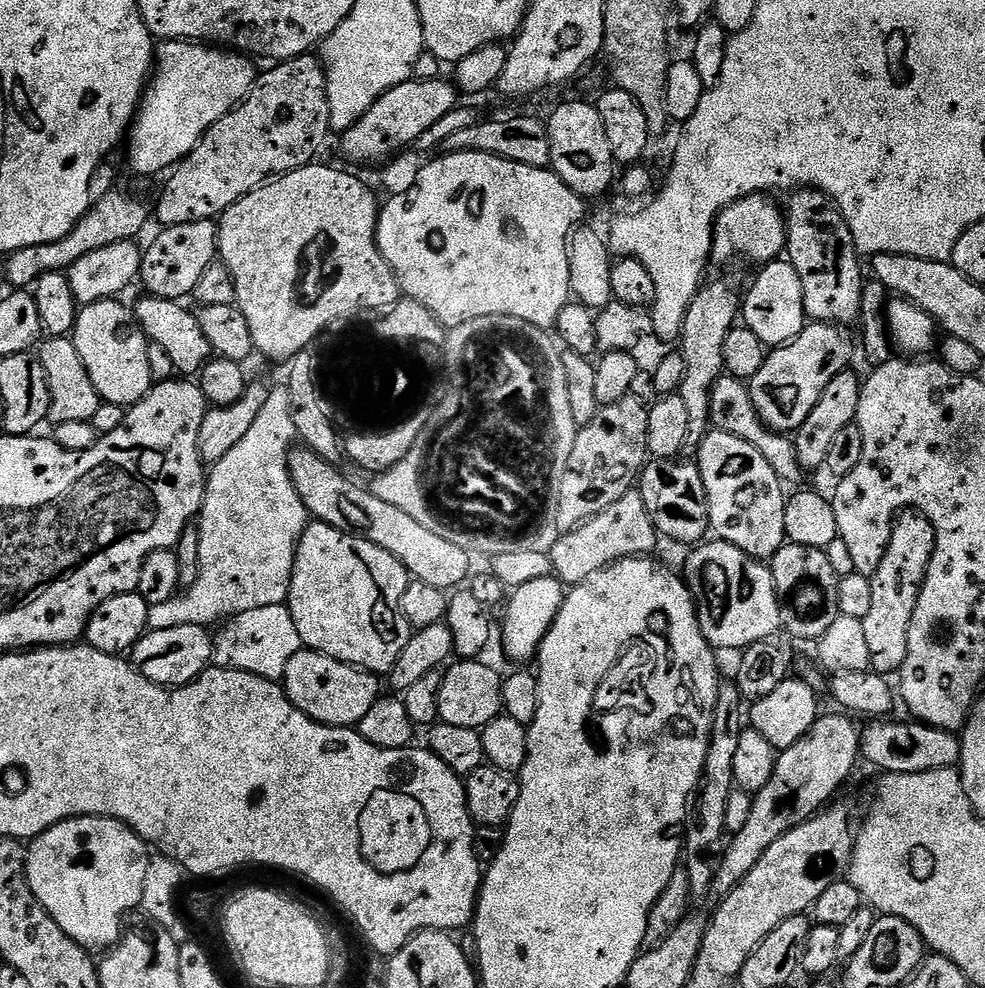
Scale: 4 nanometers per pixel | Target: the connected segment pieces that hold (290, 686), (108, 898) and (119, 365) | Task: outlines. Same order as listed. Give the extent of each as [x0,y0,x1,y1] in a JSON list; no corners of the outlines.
[[282,650,382,728],[24,816,149,950],[70,299,154,406]]

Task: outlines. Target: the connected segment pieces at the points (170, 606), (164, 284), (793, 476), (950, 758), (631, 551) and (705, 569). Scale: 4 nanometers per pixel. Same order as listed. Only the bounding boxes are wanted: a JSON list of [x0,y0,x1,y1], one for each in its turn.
[[148,387,310,630],[139,220,218,301],[708,374,802,482],[860,718,961,774],[550,490,658,586],[682,538,781,650]]

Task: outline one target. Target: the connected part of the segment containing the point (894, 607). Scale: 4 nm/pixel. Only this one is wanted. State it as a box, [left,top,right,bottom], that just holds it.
[863,510,936,677]

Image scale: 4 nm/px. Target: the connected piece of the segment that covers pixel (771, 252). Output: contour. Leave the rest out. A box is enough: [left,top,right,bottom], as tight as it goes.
[712,194,788,266]

